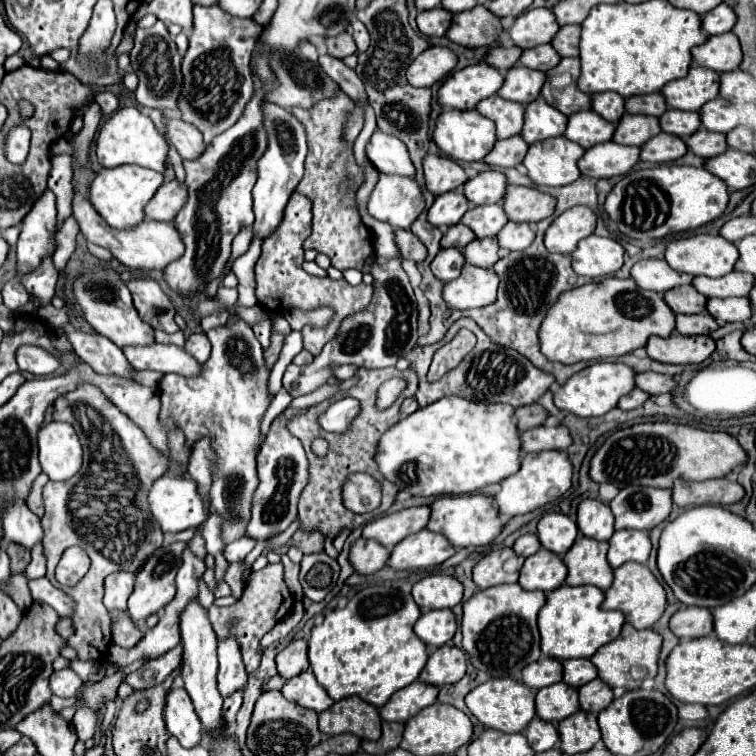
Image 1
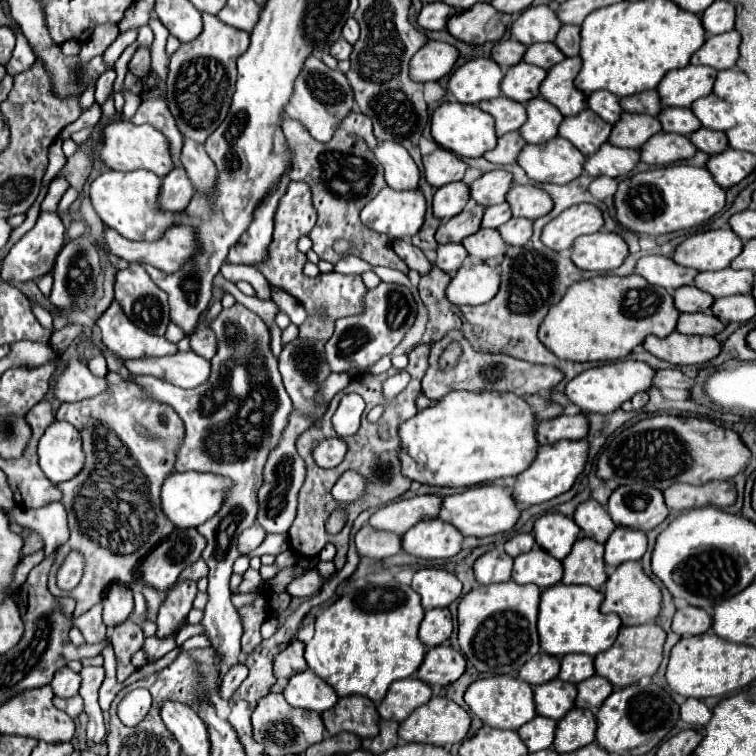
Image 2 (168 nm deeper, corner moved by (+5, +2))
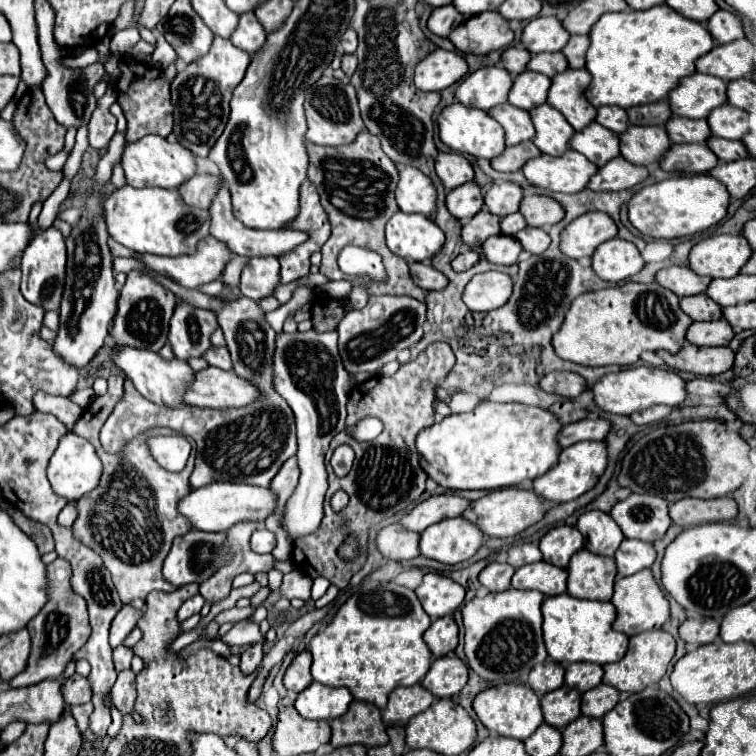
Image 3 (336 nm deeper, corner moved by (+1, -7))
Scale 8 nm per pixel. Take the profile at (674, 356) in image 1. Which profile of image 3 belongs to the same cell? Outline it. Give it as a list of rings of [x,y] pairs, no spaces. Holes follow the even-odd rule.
[[[687,343],[679,353],[669,353],[669,351],[657,351],[657,355],[675,371],[689,371],[695,375],[719,375],[725,373],[727,369],[733,367],[735,353],[729,347],[697,347]]]

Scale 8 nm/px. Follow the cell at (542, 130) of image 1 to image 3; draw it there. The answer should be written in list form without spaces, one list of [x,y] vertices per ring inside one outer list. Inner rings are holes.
[[[539,105],[531,109],[531,119],[537,129],[533,143],[547,155],[563,155],[569,149],[569,141],[575,135],[575,129],[567,119],[551,105]]]

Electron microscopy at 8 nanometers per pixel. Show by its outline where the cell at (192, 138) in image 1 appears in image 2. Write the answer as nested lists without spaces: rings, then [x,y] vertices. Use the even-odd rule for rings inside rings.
[[[185,138],[181,162],[183,162],[183,168],[187,170],[187,176],[191,178],[193,186],[199,192],[211,192],[211,188],[215,188],[215,164],[207,156],[203,144],[191,138]]]

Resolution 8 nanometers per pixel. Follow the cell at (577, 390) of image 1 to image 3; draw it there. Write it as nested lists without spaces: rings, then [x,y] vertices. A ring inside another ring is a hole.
[[[635,367],[635,369],[623,369],[617,373],[609,373],[603,379],[599,379],[591,391],[593,391],[595,403],[603,411],[617,413],[617,415],[631,415],[635,411],[643,411],[653,405],[677,407],[687,397],[685,379],[681,379],[679,373],[667,371],[667,369],[655,369],[655,367]]]

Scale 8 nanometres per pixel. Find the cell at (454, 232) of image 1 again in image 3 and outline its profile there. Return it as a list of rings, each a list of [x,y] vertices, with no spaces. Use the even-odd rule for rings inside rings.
[[[485,209],[479,211],[473,219],[469,219],[469,221],[463,225],[463,231],[461,231],[465,249],[469,249],[469,247],[479,249],[481,243],[483,243],[487,237],[499,235],[499,233],[501,233],[499,221],[501,221],[501,217],[485,211]]]

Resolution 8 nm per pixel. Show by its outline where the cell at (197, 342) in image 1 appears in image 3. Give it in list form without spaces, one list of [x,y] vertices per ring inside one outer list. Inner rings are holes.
[[[211,347],[207,353],[205,353],[205,359],[209,365],[213,367],[219,367],[219,369],[231,369],[233,363],[231,363],[231,355],[225,347]]]

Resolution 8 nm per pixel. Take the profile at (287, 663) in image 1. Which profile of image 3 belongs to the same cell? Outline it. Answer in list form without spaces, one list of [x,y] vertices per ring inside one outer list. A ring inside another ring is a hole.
[[[309,651],[297,653],[297,657],[293,659],[293,663],[289,665],[289,669],[285,671],[285,677],[283,677],[285,689],[293,691],[293,693],[301,693],[305,687],[309,687],[313,683],[309,667],[311,667],[311,653]]]

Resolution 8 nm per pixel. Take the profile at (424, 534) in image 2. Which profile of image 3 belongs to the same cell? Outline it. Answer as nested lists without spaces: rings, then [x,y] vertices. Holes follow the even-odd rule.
[[[463,517],[443,519],[421,533],[421,555],[455,565],[471,559],[481,547],[483,539],[485,535],[475,523]]]

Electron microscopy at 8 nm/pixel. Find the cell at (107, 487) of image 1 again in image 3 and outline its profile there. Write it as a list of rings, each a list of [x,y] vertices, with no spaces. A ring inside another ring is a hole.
[[[111,375],[107,381],[109,381],[107,393],[103,397],[97,397],[73,427],[73,431],[79,437],[85,437],[95,447],[105,467],[101,485],[95,491],[87,493],[87,497],[81,497],[77,503],[79,517],[73,525],[73,533],[75,537],[79,537],[79,541],[83,541],[83,545],[95,549],[105,559],[105,567],[113,575],[113,583],[119,591],[121,601],[129,603],[135,597],[145,599],[155,589],[159,591],[177,589],[175,585],[169,585],[163,579],[161,565],[171,549],[173,539],[191,529],[191,523],[179,515],[177,503],[187,493],[191,493],[189,475],[195,466],[197,448],[194,440],[189,437],[192,450],[183,473],[169,473],[163,467],[159,467],[159,463],[151,457],[147,447],[149,437],[175,435],[175,431],[171,429],[153,429],[145,433],[141,439],[131,441],[119,455],[105,453],[99,443],[99,431],[123,397],[125,377]]]

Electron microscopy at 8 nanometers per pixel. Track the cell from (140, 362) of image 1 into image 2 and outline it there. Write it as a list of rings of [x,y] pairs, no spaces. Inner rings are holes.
[[[193,350],[177,352],[169,356],[145,356],[127,360],[125,366],[133,374],[153,374],[179,388],[195,388],[203,384],[211,372],[211,364],[197,356]]]

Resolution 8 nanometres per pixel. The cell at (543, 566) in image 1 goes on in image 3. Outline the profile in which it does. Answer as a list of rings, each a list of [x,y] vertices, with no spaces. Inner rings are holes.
[[[537,561],[517,569],[511,585],[515,589],[537,589],[547,597],[561,595],[567,589],[567,571],[545,561]]]

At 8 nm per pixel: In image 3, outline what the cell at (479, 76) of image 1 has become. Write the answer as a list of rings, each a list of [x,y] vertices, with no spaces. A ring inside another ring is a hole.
[[[497,65],[481,67],[463,79],[463,83],[455,91],[455,97],[467,107],[489,111],[491,107],[507,101],[511,85],[513,77],[507,69]]]

